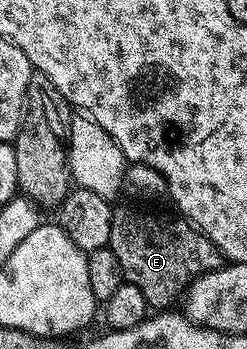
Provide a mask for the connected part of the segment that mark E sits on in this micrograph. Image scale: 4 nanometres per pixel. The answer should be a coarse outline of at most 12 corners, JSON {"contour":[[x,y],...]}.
{"contour":[[111,210],[123,279],[167,310],[221,253],[182,215]]}

